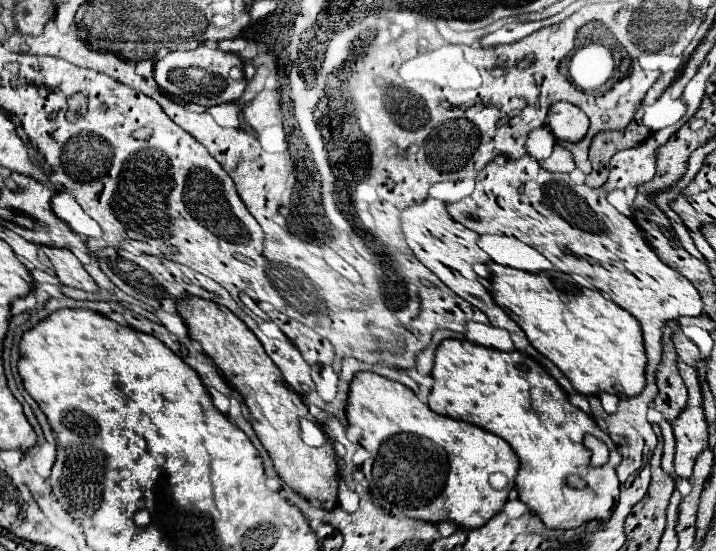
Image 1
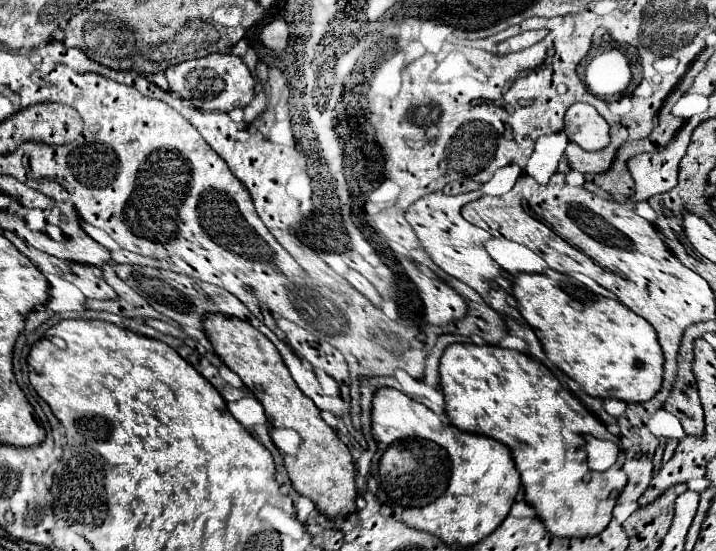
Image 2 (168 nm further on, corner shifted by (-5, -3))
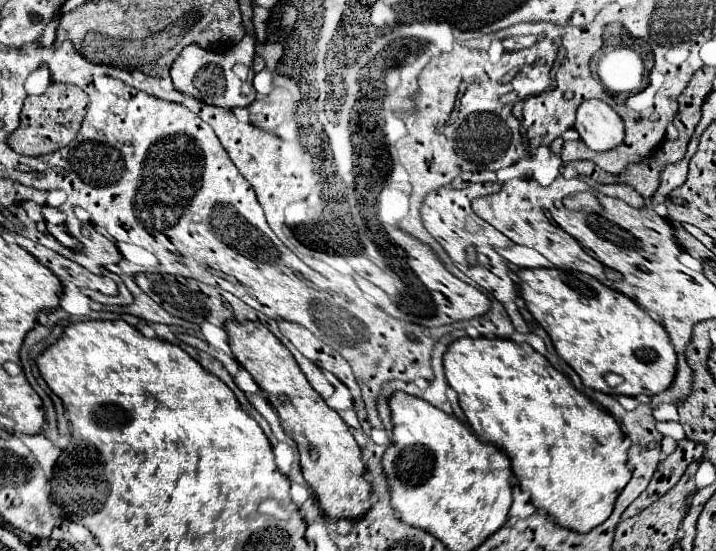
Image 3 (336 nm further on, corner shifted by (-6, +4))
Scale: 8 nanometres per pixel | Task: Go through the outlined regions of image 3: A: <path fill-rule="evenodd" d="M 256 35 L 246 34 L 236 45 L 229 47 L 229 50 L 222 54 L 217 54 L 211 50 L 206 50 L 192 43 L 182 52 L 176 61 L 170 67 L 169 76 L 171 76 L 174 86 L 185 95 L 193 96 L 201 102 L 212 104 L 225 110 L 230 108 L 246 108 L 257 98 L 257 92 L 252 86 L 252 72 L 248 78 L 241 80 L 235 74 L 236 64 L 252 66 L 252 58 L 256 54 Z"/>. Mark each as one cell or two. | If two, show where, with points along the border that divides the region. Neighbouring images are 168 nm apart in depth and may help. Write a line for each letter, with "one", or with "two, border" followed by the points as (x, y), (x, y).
A: one

